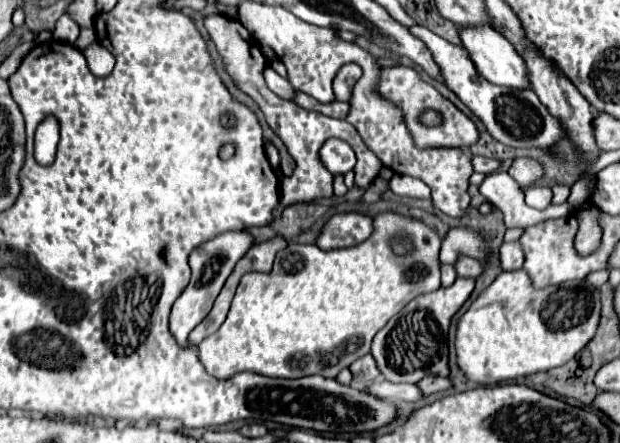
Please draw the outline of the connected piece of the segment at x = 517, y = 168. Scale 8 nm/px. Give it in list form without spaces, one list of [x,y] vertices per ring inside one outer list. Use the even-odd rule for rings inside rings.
[[[517,157],[511,167],[509,167],[509,175],[521,185],[521,187],[527,187],[527,185],[533,185],[541,175],[543,175],[543,167],[539,161],[535,159],[529,159],[529,157]]]

